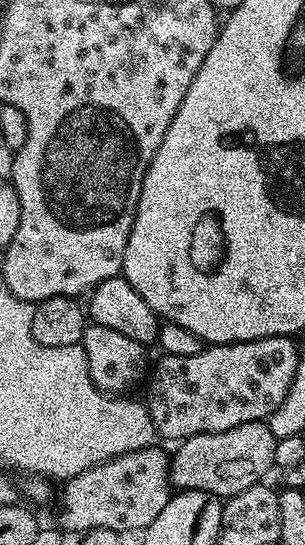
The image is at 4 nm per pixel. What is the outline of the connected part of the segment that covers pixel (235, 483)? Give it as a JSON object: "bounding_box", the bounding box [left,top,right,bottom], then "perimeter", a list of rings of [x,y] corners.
{"bounding_box":[169,421,277,500],"perimeter":[[[264,421],[239,424],[235,428],[227,428],[223,432],[203,432],[184,439],[177,451],[172,451],[169,460],[169,480],[178,491],[202,490],[208,494],[216,494],[222,500],[234,498],[239,492],[258,485],[268,470],[274,469],[275,444],[277,437]]]}

